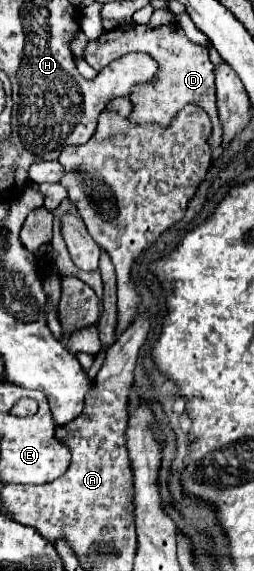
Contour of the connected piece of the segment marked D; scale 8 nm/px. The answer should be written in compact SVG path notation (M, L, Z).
M178 23L160 25L154 29L148 25L120 25L112 31L104 31L98 41L90 41L84 55L88 65L100 71L114 59L132 51L144 51L160 63L160 73L154 85L140 85L132 89L132 123L156 123L160 127L168 127L168 123L172 123L172 117L176 117L182 107L192 103L208 113L214 127L208 145L212 149L218 149L222 139L222 127L216 117L214 65L208 59L208 49L192 43Z

